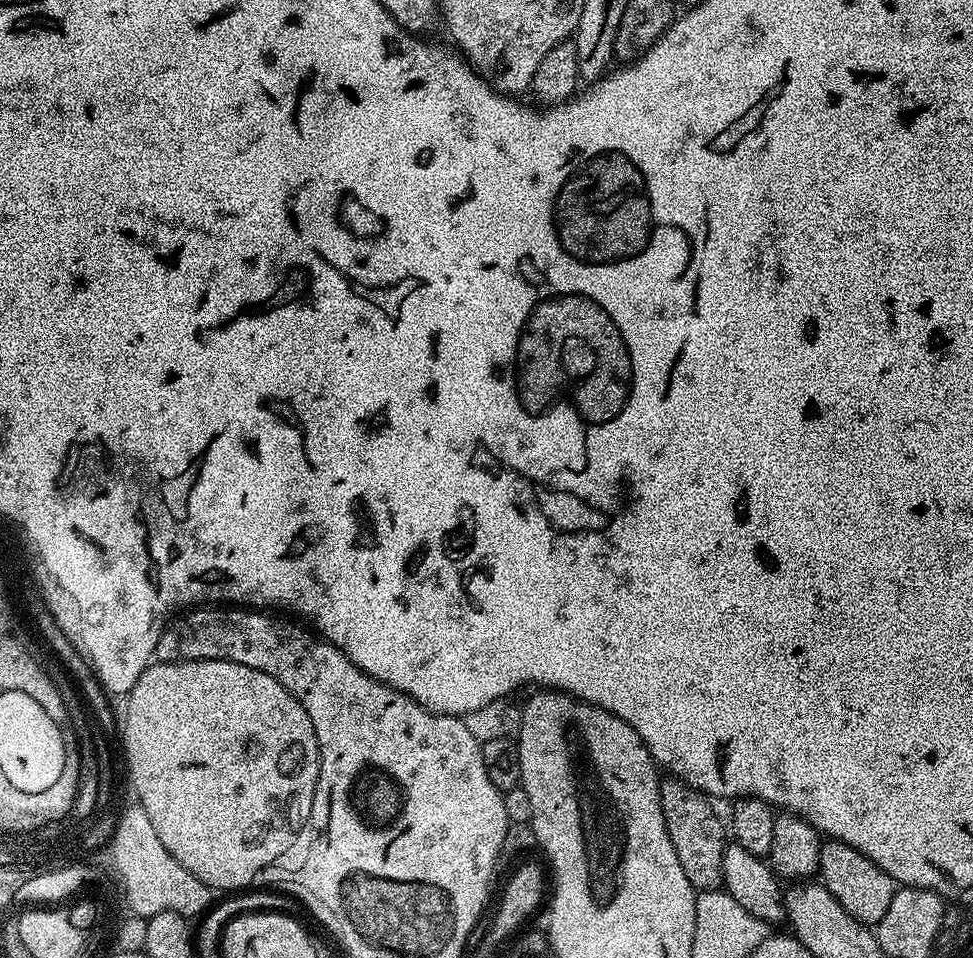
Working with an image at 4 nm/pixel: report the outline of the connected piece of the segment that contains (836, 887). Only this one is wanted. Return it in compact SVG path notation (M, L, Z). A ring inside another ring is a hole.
M831 838L821 843L818 876L824 887L834 894L834 898L838 898L838 902L842 902L844 909L855 920L869 926L875 926L882 914L886 914L898 887L896 881L891 880L877 864L870 862L870 858L866 858L866 854L854 850L854 846L846 842Z

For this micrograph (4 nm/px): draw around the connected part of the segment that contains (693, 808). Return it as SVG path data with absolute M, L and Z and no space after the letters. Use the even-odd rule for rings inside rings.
M675 778L661 781L660 801L667 832L688 880L700 888L715 887L723 879L722 858L728 845L728 836L725 823L723 826L711 805L713 803L705 794Z

